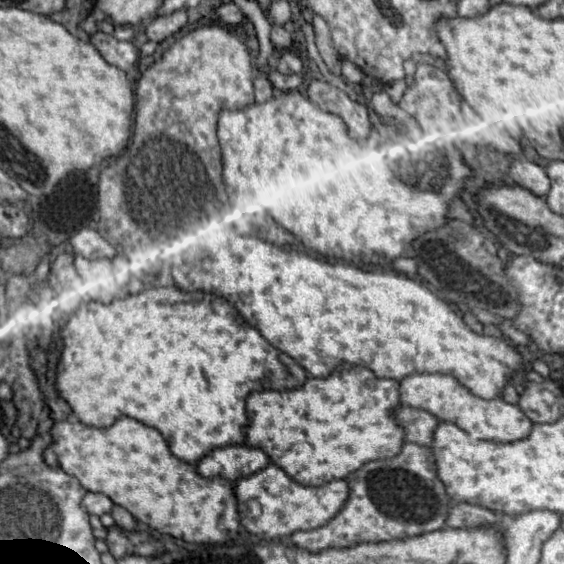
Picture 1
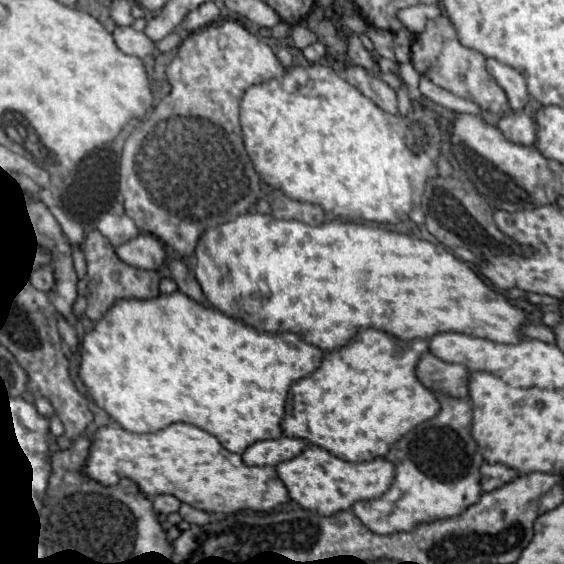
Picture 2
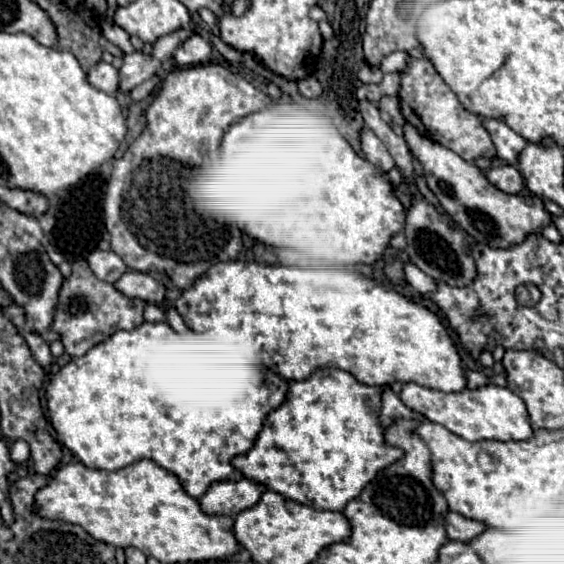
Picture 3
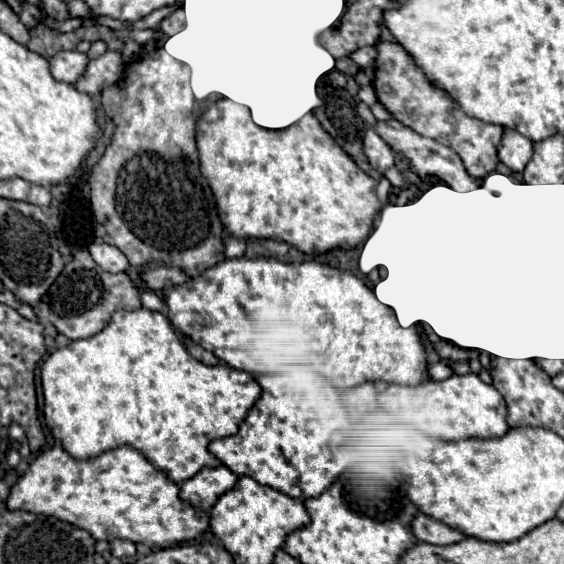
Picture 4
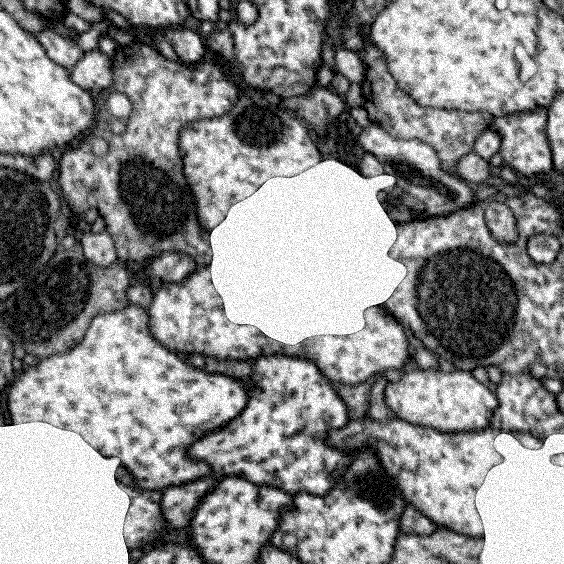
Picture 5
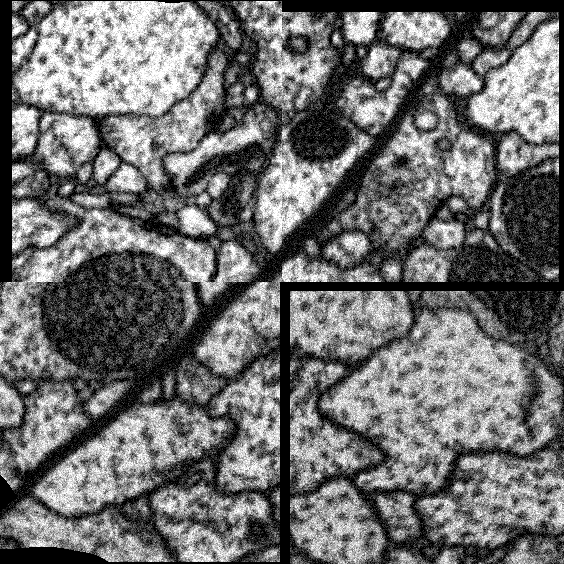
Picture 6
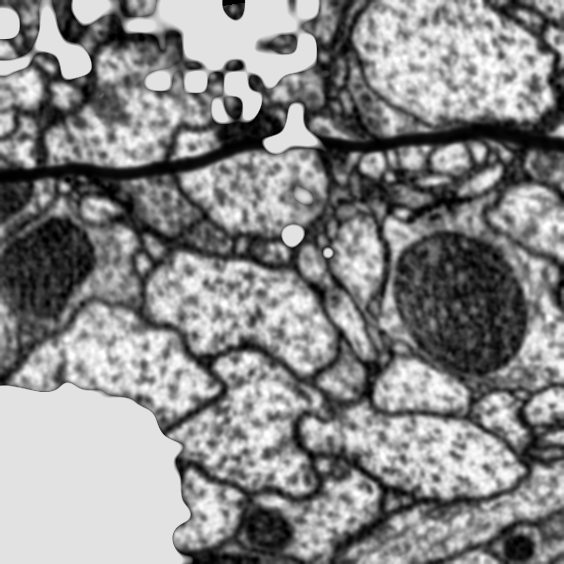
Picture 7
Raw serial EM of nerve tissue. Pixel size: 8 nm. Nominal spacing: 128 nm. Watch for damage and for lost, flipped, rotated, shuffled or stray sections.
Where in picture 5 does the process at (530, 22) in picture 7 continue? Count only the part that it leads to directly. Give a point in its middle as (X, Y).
(560, 4)

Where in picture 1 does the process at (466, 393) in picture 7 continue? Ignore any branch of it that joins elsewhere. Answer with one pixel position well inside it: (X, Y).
(496, 421)

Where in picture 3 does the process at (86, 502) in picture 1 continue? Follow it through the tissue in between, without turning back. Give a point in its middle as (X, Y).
(135, 558)

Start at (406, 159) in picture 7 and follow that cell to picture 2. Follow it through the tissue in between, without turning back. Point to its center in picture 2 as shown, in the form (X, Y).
(437, 53)

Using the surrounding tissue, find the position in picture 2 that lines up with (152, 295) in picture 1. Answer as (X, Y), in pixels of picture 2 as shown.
(180, 298)

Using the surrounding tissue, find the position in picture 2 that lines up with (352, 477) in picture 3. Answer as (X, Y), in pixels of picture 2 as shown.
(379, 432)

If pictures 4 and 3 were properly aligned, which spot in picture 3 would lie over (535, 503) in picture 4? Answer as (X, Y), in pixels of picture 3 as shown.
(541, 494)

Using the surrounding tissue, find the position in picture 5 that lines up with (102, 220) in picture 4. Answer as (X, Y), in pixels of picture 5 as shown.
(96, 208)

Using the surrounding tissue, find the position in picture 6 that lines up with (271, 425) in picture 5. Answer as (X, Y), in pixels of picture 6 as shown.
(275, 420)

